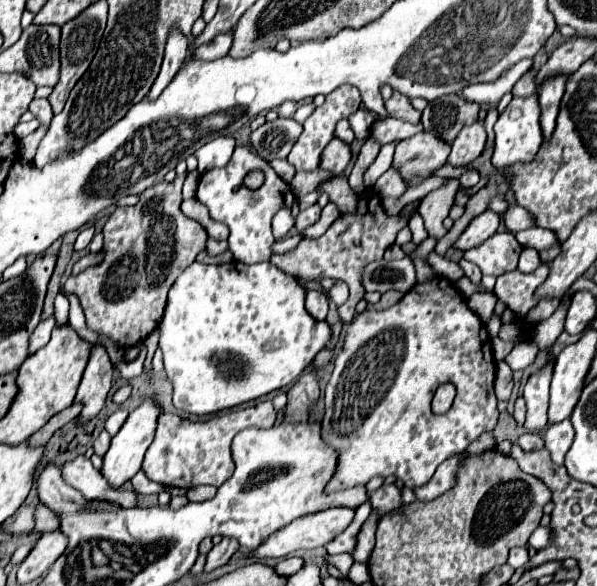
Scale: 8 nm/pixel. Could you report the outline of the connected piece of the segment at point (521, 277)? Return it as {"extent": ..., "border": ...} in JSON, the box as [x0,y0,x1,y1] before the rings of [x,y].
{"extent":[493,265,549,321],"border":[[[541,265],[533,273],[521,273],[519,269],[515,269],[515,271],[509,271],[501,277],[497,277],[497,285],[493,291],[507,307],[511,307],[517,313],[517,317],[521,321],[527,315],[527,311],[533,305],[537,305],[533,291],[547,279],[547,273],[549,273],[549,267],[545,267],[545,265]]]}

